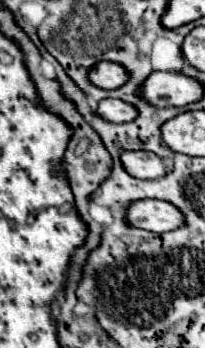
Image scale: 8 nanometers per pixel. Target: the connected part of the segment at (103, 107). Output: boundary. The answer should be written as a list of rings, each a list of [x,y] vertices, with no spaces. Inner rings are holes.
[[[103,99],[97,105],[97,113],[113,123],[129,123],[133,121],[139,111],[135,107],[131,107],[131,103],[123,103],[121,99]]]

